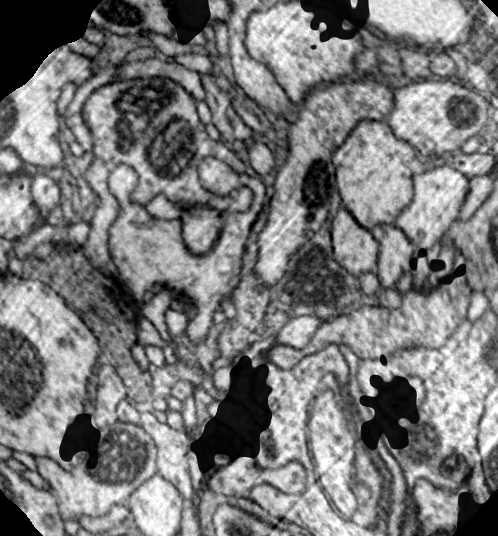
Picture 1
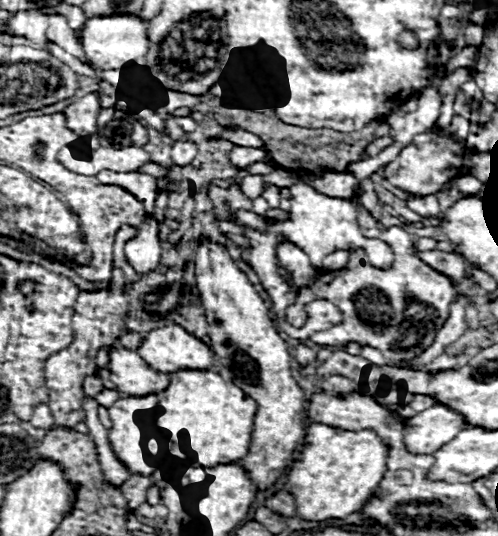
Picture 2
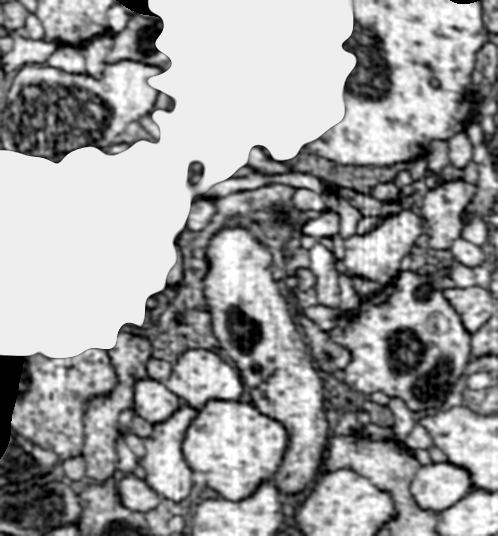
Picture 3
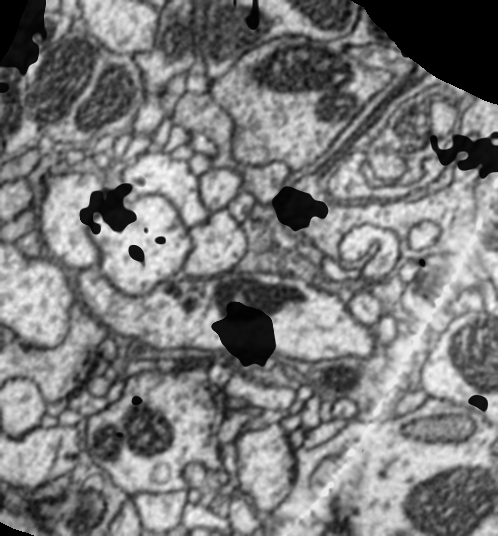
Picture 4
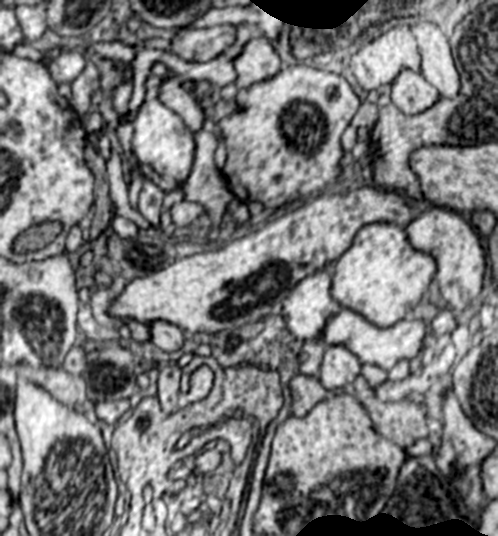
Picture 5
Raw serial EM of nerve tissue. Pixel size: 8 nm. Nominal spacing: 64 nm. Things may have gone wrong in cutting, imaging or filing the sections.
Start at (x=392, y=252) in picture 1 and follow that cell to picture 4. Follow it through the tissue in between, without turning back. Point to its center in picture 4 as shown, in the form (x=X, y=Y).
(x=217, y=186)

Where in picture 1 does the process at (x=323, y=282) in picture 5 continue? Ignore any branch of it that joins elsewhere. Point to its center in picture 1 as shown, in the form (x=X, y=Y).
(x=355, y=251)

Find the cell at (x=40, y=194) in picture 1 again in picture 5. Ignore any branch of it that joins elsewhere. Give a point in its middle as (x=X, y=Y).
(x=194, y=45)

